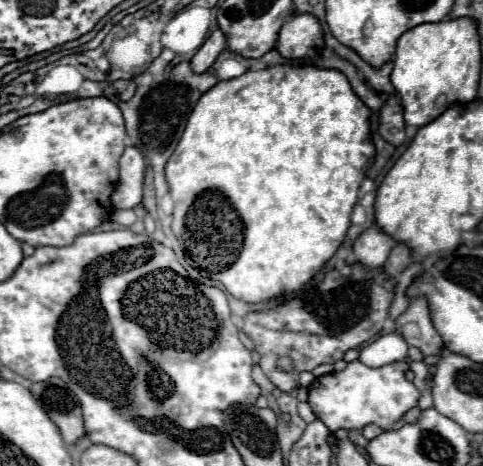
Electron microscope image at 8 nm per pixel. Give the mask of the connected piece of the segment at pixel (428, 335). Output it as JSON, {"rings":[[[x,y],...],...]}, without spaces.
{"rings":[[[415,298],[409,304],[409,308],[395,320],[395,330],[409,342],[409,346],[417,346],[425,356],[439,354],[443,348],[441,336],[431,324],[429,308],[423,298]]]}

